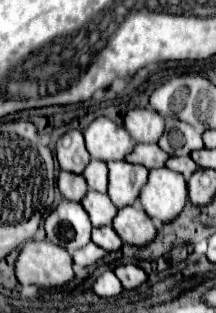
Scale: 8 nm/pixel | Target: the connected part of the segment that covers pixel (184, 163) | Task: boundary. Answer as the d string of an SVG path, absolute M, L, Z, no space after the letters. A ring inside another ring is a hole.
M176 156L176 158L170 158L170 160L166 162L166 166L168 166L170 170L174 170L174 172L180 172L186 180L188 180L188 178L192 176L192 172L198 168L190 156Z

